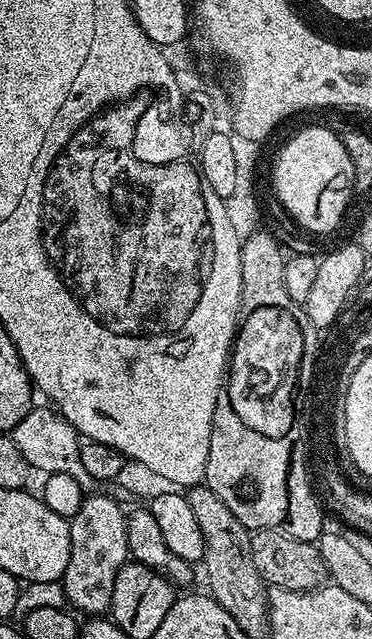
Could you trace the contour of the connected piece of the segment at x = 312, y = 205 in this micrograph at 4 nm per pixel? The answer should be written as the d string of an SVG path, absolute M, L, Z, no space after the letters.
M308 125L303 133L296 133L280 149L276 162L272 165L271 192L286 207L288 214L313 235L328 233L344 217L348 209L348 200L354 197L352 180L354 179L354 163L350 163L350 155L346 155L346 147L342 147L342 139L337 130L327 129L324 125Z

